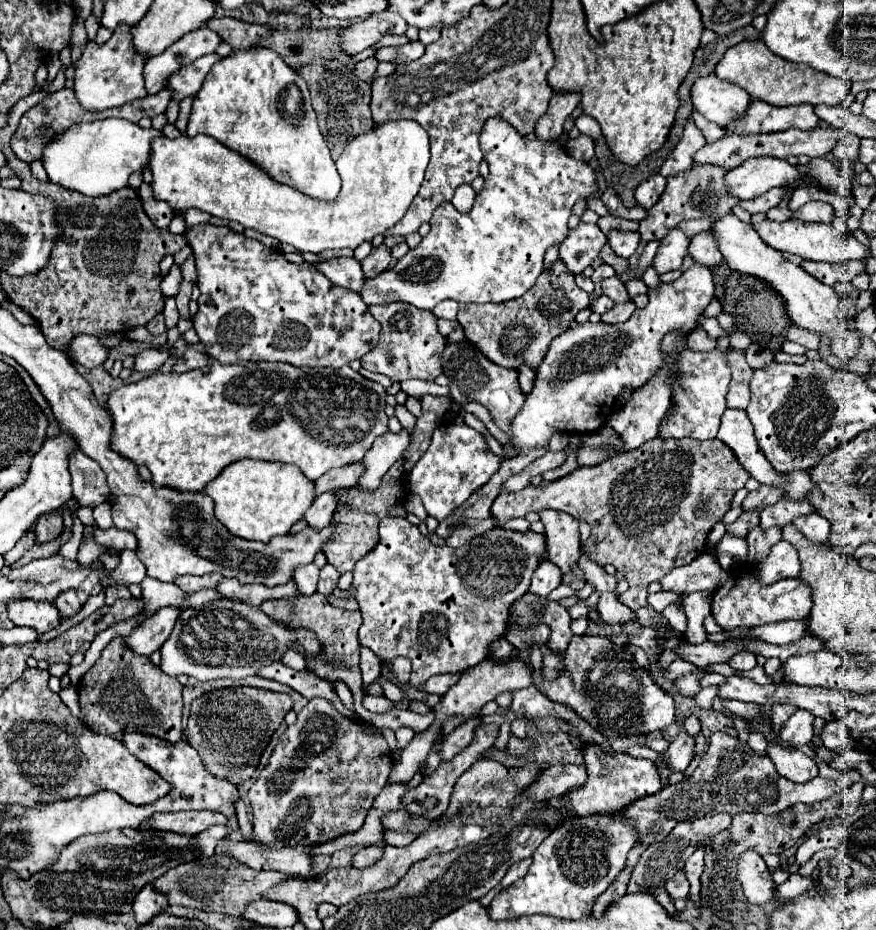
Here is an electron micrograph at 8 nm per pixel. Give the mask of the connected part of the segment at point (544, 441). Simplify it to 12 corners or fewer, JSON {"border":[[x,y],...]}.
{"border":[[711,270],[649,290],[623,324],[553,338],[511,420],[511,448],[601,428],[621,390],[695,330]]}

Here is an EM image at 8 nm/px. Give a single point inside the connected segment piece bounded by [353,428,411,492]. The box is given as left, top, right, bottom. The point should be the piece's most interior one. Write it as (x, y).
(386, 450)

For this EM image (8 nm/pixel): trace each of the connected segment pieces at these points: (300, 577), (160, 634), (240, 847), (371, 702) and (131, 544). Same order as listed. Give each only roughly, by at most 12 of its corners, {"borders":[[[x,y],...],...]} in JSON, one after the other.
{"borders":[[[315,564],[295,570],[293,580],[301,594],[309,596],[317,588],[319,568]],[[181,606],[157,610],[125,638],[151,656],[169,638]],[[231,842],[231,855],[253,870],[311,872],[307,848]],[[363,696],[363,708],[371,712],[391,710],[385,696]],[[93,528],[105,550],[135,550],[137,540],[127,530]]]}

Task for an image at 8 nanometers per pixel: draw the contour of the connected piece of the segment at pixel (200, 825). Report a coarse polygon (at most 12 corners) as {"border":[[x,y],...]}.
{"border":[[219,812],[155,814],[141,828],[199,834],[225,824]]}

